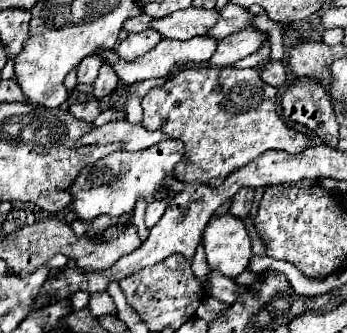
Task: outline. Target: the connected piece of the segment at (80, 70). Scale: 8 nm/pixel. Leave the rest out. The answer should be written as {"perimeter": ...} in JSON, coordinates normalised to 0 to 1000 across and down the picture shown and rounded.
{"perimeter":[[[274,162],[245,174],[245,186],[233,186],[233,198],[222,198],[222,246],[228,252],[268,252],[291,192],[297,192],[297,180],[280,174]]]}

